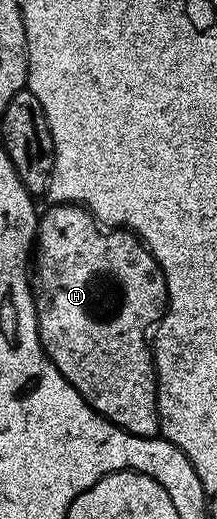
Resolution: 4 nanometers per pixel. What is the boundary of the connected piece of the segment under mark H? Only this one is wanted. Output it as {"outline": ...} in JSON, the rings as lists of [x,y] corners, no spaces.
{"outline":[[[52,204],[47,208],[49,210],[45,214],[43,211],[38,218],[38,229],[34,243],[34,269],[30,274],[32,299],[36,301],[38,332],[44,354],[55,364],[58,372],[62,372],[62,376],[66,376],[66,380],[80,393],[82,400],[86,400],[86,404],[90,404],[90,408],[94,408],[106,420],[110,420],[115,426],[134,436],[157,437],[160,434],[160,413],[156,403],[156,367],[152,364],[150,331],[164,317],[164,312],[168,308],[168,285],[164,279],[162,268],[156,263],[152,253],[144,247],[143,242],[131,230],[101,228],[96,219],[83,206]]]}

